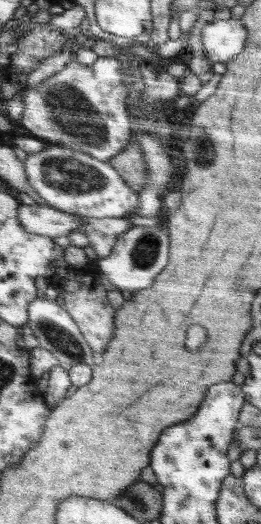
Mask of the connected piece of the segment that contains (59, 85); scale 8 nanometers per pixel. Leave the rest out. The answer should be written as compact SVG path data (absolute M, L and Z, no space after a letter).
M99 56L91 66L79 64L74 58L63 70L38 85L29 88L22 86L23 112L19 122L32 137L40 139L47 146L72 147L73 150L80 150L98 161L108 162L131 142L130 114L126 111L129 89L122 82L122 76L120 62L116 57Z

